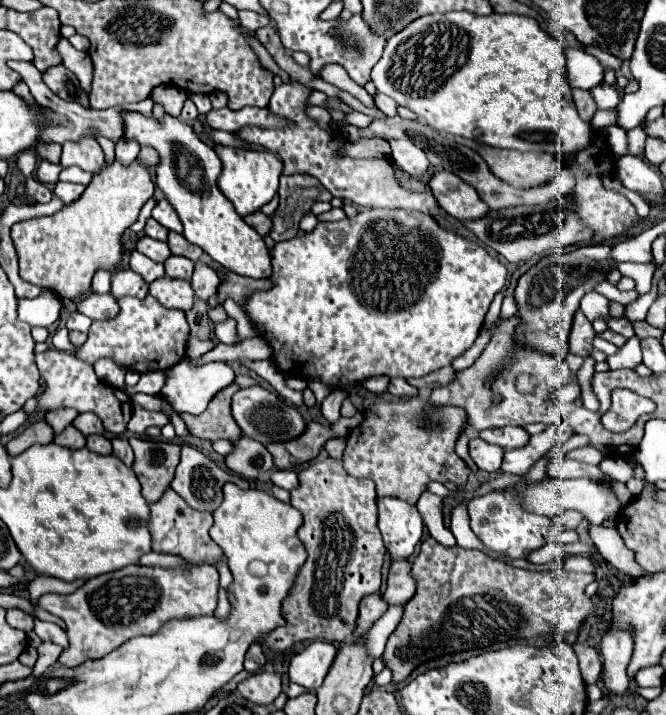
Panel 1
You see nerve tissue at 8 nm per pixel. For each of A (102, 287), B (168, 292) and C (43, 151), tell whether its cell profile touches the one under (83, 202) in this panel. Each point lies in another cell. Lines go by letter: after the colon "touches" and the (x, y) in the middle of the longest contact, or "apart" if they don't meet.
A: touches (94, 273)
B: apart
C: apart

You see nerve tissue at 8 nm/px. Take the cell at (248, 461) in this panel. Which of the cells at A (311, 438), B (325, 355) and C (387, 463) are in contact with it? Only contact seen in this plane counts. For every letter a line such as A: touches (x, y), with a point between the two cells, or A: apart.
A: touches (271, 456)
B: apart
C: apart

